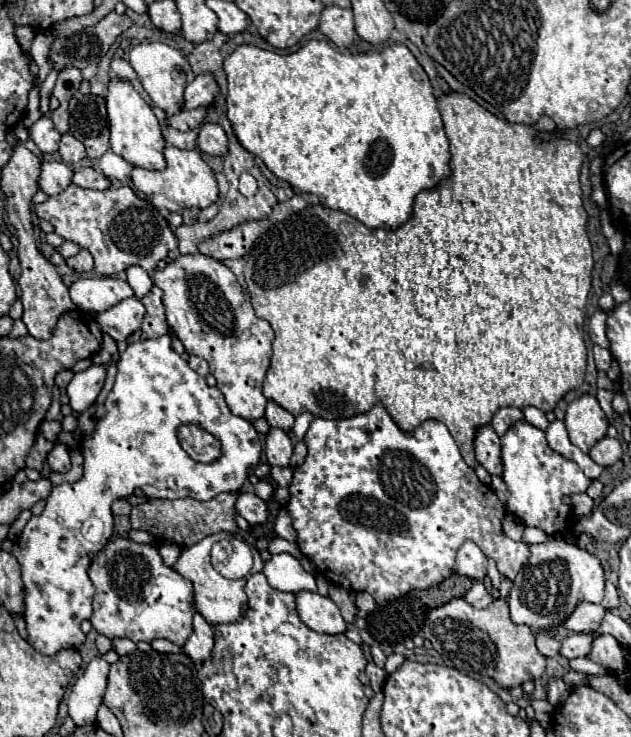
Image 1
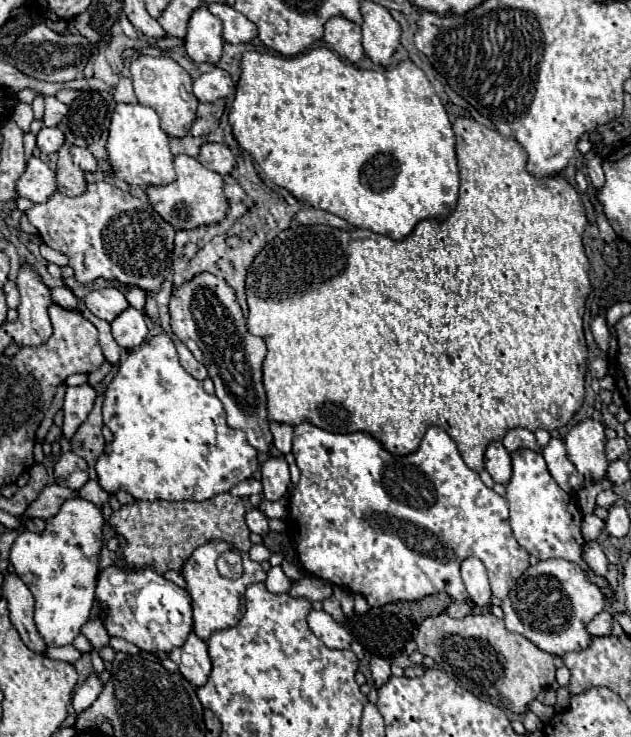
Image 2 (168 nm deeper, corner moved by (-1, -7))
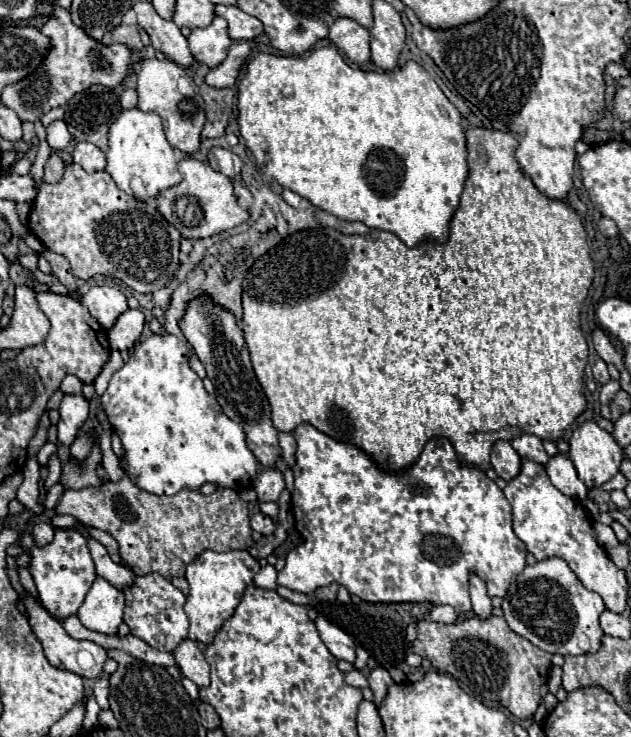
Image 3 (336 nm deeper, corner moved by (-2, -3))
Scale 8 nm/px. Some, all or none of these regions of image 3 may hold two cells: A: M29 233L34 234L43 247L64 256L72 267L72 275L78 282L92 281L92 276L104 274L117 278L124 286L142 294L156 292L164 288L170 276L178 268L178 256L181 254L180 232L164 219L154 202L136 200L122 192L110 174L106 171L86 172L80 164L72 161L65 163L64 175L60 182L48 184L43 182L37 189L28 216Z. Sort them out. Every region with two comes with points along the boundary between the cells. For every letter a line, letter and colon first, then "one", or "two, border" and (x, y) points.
A: one

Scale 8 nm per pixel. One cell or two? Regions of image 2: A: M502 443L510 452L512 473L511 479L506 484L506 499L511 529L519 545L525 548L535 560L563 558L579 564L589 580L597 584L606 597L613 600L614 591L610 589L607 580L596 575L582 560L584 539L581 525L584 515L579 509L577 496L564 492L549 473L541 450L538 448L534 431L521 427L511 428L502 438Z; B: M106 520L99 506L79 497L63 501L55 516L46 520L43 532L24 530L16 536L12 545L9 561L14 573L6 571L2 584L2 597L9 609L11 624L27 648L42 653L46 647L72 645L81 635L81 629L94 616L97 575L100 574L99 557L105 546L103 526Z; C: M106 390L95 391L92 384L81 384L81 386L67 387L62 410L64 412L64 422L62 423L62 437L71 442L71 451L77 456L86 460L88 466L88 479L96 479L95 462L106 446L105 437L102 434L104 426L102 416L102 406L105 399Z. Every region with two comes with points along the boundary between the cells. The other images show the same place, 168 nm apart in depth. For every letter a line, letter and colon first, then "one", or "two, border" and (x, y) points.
A: two, border (540, 451), (529, 447), (519, 447), (510, 453)
B: two, border (14, 572), (34, 598), (33, 621), (38, 634), (46, 646)
C: two, border (98, 395), (94, 399), (88, 416), (80, 424), (70, 440)

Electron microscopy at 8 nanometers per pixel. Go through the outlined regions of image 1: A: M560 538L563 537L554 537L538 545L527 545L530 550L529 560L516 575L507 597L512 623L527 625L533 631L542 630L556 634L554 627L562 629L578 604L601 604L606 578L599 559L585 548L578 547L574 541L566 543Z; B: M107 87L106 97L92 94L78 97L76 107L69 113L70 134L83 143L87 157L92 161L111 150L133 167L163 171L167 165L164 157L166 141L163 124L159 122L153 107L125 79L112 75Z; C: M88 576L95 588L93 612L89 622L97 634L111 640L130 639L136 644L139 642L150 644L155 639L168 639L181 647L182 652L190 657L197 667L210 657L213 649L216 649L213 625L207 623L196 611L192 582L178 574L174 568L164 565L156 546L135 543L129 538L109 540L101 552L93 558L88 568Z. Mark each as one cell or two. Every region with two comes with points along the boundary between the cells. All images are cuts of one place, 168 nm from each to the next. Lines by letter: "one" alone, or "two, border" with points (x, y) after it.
A: one
B: two, border (105, 97), (109, 130), (108, 139), (111, 149)
C: two, border (196, 611), (192, 615), (191, 633), (181, 647)

